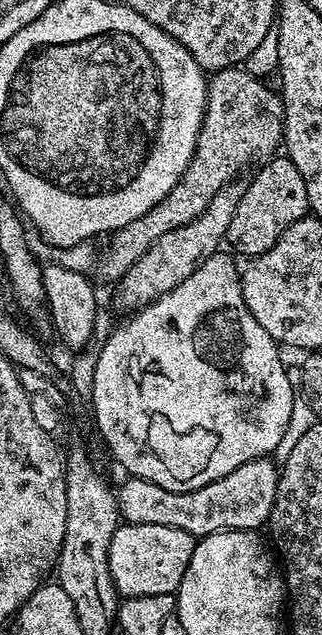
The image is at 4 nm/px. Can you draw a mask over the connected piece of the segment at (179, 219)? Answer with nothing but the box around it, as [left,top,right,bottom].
[93,65,283,283]

